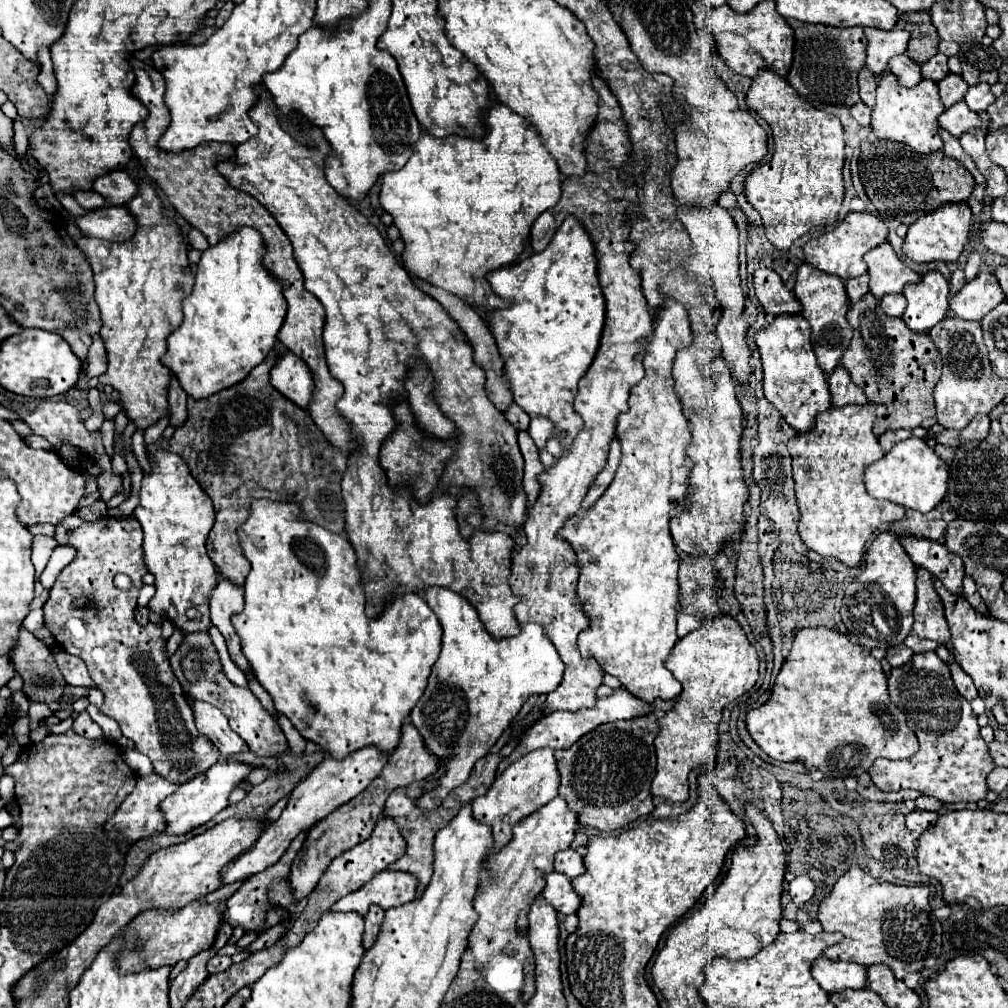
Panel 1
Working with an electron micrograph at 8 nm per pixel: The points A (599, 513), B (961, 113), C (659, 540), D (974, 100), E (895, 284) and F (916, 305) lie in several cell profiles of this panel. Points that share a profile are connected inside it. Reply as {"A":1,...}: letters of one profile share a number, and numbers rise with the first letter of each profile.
{"A":1,"B":2,"C":1,"D":3,"E":4,"F":5}

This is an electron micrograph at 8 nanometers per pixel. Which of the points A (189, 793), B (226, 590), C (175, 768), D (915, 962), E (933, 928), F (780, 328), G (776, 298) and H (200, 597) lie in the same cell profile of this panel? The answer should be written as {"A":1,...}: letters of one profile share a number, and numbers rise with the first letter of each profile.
{"A":1,"B":2,"C":3,"D":4,"E":4,"F":5,"G":6,"H":7}

